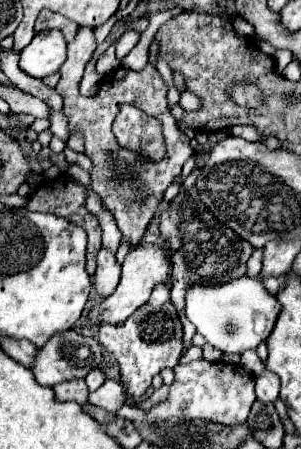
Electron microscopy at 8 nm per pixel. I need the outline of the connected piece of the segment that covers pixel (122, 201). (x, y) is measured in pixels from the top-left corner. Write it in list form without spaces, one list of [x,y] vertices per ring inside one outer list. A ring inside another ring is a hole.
[[[80,27],[76,39],[68,45],[68,59],[60,69],[60,81],[58,81],[58,93],[64,99],[64,113],[68,117],[70,131],[80,129],[84,133],[86,149],[84,153],[92,159],[94,167],[90,171],[92,175],[92,189],[100,195],[104,207],[114,215],[118,229],[128,239],[128,243],[134,247],[138,245],[140,237],[144,235],[148,223],[152,221],[152,215],[156,207],[160,205],[166,187],[172,183],[172,179],[182,171],[182,165],[192,157],[194,149],[190,147],[190,139],[178,131],[176,119],[172,117],[166,101],[166,85],[160,77],[160,73],[146,65],[142,71],[132,69],[116,69],[116,73],[108,75],[94,97],[82,97],[79,92],[79,83],[83,77],[85,67],[95,50],[95,37],[92,29]],[[130,103],[148,113],[150,117],[156,117],[164,127],[164,139],[166,139],[166,159],[158,163],[138,163],[138,159],[124,159],[124,149],[120,149],[114,133],[112,123],[114,117],[120,111],[120,105]]]

